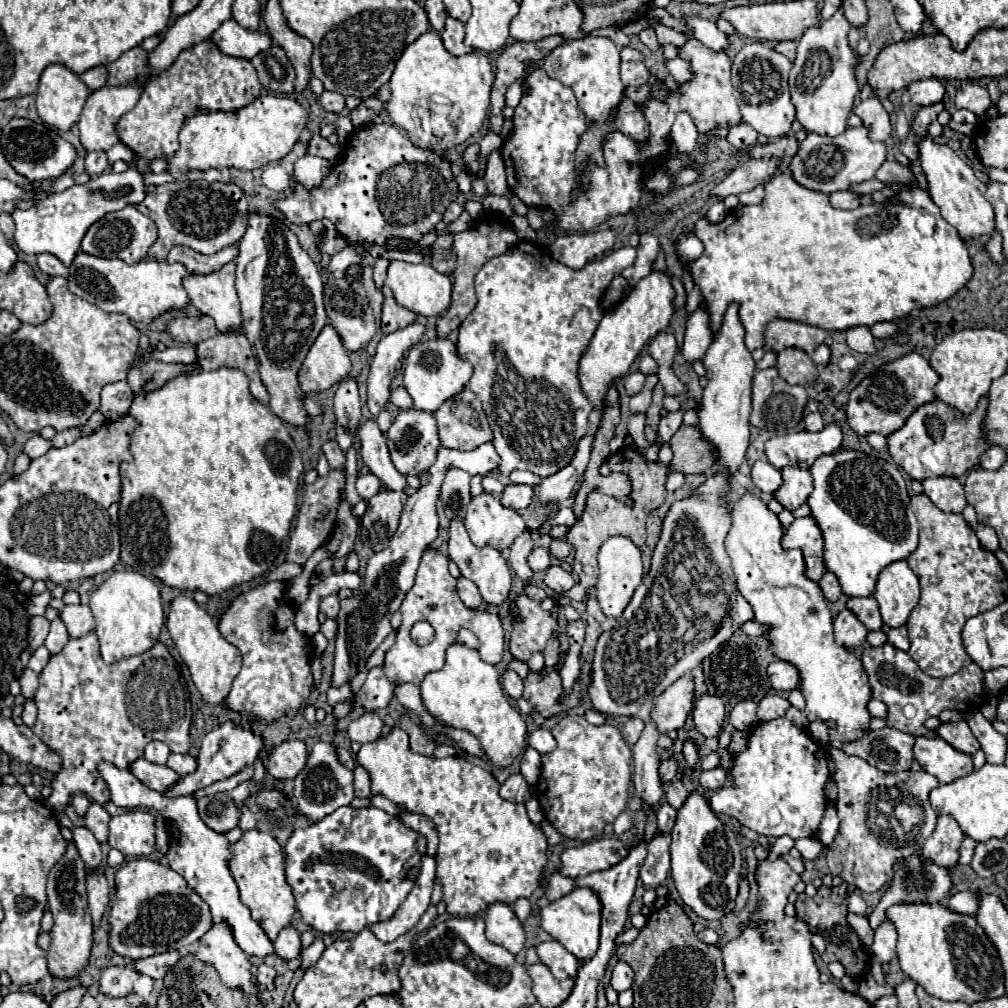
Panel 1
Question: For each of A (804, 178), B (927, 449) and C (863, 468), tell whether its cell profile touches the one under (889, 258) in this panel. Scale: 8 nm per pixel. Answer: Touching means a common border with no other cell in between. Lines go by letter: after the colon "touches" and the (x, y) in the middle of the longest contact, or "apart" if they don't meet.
A: touches (803, 185)
B: apart
C: apart

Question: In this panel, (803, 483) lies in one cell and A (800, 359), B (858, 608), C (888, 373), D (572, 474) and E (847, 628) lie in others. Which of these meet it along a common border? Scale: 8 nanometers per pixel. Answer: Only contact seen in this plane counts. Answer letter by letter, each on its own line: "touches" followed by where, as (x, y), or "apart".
A: apart
B: apart
C: apart
D: apart
E: apart

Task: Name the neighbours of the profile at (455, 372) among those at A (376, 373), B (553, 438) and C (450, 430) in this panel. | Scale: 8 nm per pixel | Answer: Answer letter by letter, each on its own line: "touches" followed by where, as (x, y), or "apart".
A: touches (406, 353)
B: touches (467, 361)
C: touches (448, 399)

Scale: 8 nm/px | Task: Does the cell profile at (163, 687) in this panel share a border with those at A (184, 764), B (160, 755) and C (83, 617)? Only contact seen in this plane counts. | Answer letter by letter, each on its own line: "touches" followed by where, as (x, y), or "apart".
A: touches (179, 753)
B: touches (159, 741)
C: touches (83, 636)

